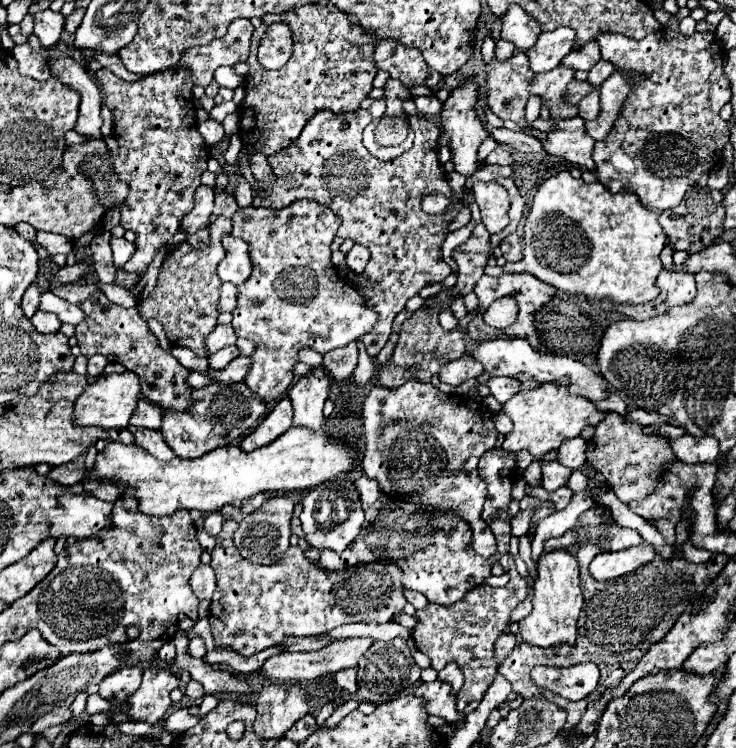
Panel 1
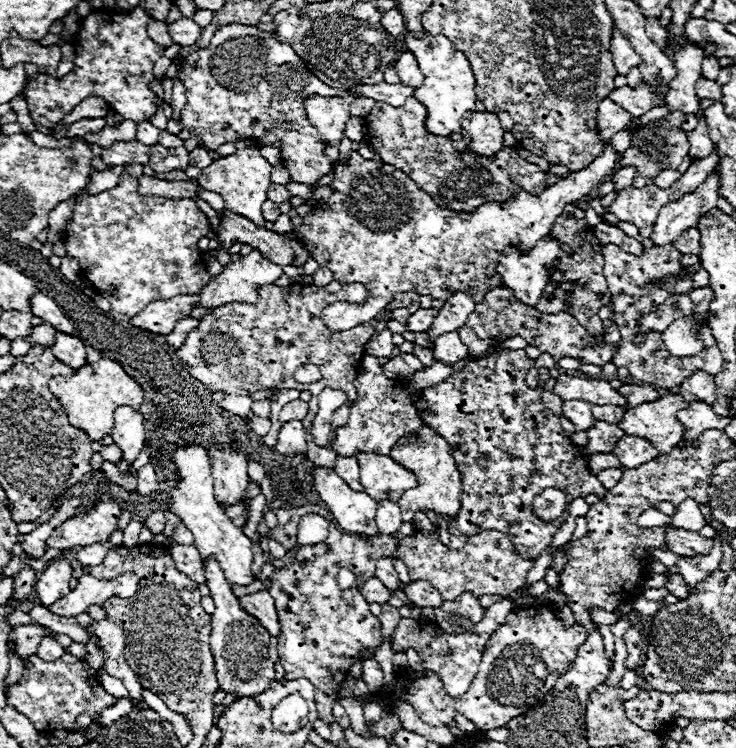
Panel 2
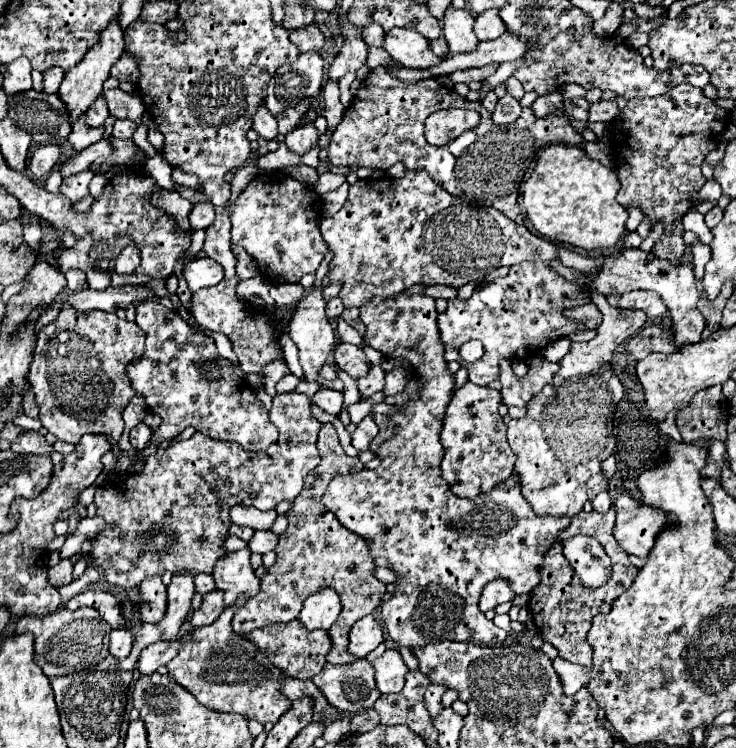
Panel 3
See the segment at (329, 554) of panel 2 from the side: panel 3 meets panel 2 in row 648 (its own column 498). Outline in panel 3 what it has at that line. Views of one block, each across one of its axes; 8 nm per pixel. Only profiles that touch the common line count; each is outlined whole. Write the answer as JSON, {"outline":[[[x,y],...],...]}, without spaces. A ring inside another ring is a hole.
{"outline":[[[524,262],[510,268],[506,278],[496,278],[480,288],[468,300],[454,298],[448,302],[444,314],[438,316],[440,338],[446,344],[446,360],[460,362],[468,370],[470,382],[478,386],[488,386],[500,374],[500,360],[530,360],[542,352],[548,344],[576,332],[584,330],[582,324],[564,318],[564,310],[590,302],[576,284],[558,276],[544,262]],[[468,340],[480,340],[486,348],[486,354],[468,364],[460,358],[458,350]]]}

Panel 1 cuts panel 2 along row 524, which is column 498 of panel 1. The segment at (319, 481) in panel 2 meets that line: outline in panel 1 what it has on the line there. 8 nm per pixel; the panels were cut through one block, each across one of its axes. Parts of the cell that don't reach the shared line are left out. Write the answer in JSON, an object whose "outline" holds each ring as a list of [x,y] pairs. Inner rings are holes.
{"outline":[[[500,338],[500,340],[488,340],[484,344],[478,344],[478,348],[474,350],[474,358],[482,362],[484,370],[488,372],[490,377],[505,376],[513,377],[518,372],[528,372],[532,374],[536,380],[544,382],[558,382],[564,386],[572,386],[568,388],[574,396],[584,396],[592,402],[604,400],[608,396],[608,382],[592,372],[588,366],[584,366],[578,360],[572,360],[568,356],[554,356],[554,354],[540,354],[536,352],[526,340],[518,340],[518,338]]]}

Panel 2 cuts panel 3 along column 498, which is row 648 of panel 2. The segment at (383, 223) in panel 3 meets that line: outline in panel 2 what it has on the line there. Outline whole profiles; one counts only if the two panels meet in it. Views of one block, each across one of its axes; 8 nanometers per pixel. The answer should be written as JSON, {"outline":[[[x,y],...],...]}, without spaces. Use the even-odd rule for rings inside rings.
{"outline":[[[204,560],[206,566],[206,586],[214,598],[216,612],[212,614],[212,634],[210,648],[216,660],[216,678],[220,690],[226,694],[236,692],[236,696],[258,696],[274,680],[274,662],[268,658],[268,640],[270,634],[260,626],[260,622],[246,614],[238,598],[230,590],[230,582],[224,580],[218,564],[214,560]]]}

